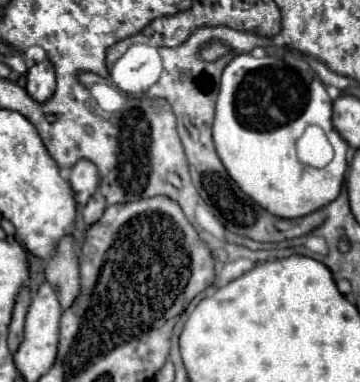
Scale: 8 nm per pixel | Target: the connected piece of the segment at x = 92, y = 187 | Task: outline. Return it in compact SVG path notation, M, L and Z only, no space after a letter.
M80 160L80 162L76 162L76 166L72 166L72 174L70 174L68 182L72 186L76 204L84 206L88 202L88 198L96 192L98 170L96 170L96 166L92 162Z

